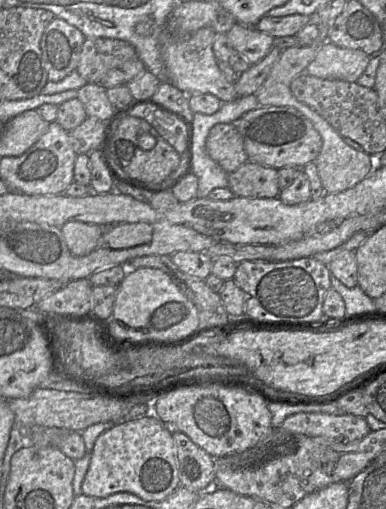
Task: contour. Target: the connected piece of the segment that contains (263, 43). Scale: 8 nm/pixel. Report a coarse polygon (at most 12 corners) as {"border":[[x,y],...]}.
{"border":[[238,22],[227,37],[251,66],[275,46],[270,35]]}

